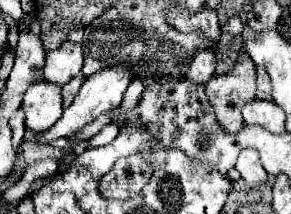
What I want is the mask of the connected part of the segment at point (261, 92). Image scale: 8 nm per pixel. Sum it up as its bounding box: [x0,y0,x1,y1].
[257,67,273,101]

